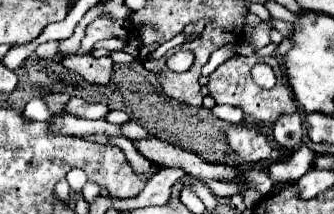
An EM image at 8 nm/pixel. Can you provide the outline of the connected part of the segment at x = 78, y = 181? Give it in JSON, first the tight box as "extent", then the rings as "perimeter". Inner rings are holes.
{"extent":[67,169,87,193],"perimeter":[[[71,169],[71,171],[67,173],[67,181],[69,181],[71,189],[73,189],[75,193],[79,193],[79,191],[83,189],[85,181],[87,181],[87,175],[85,175],[85,171],[81,171],[81,169]]]}

